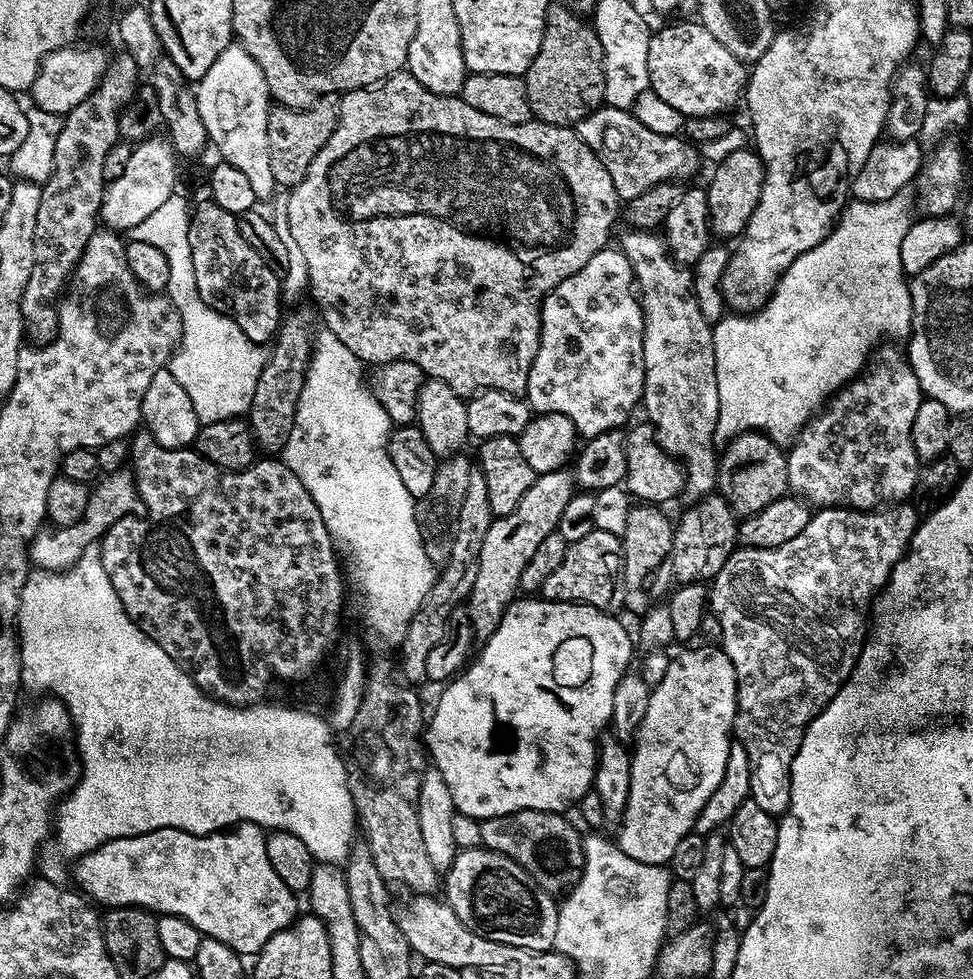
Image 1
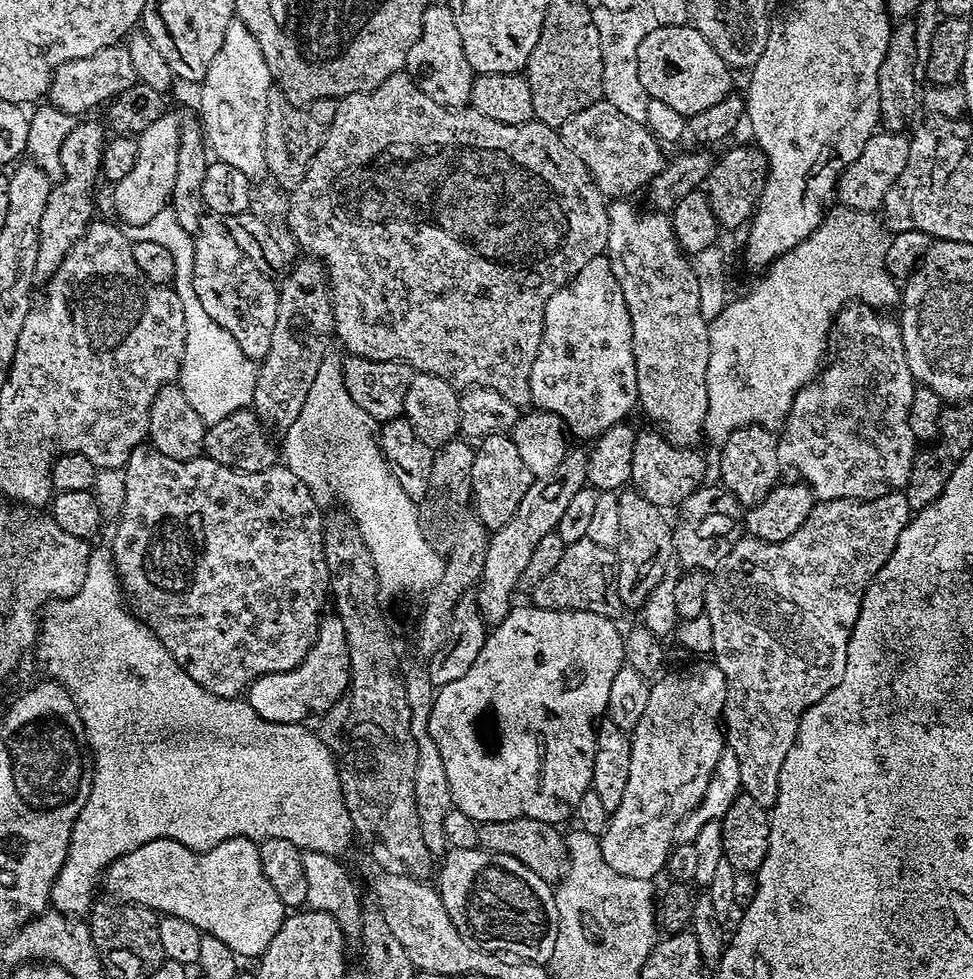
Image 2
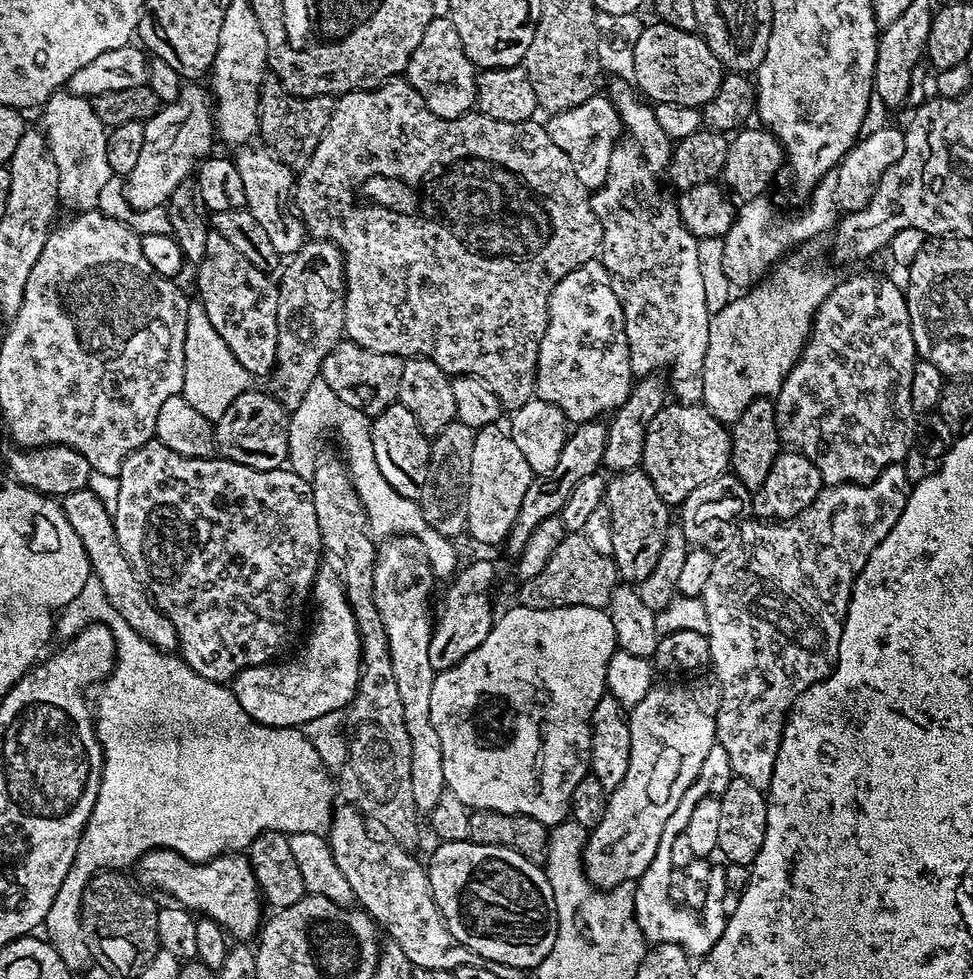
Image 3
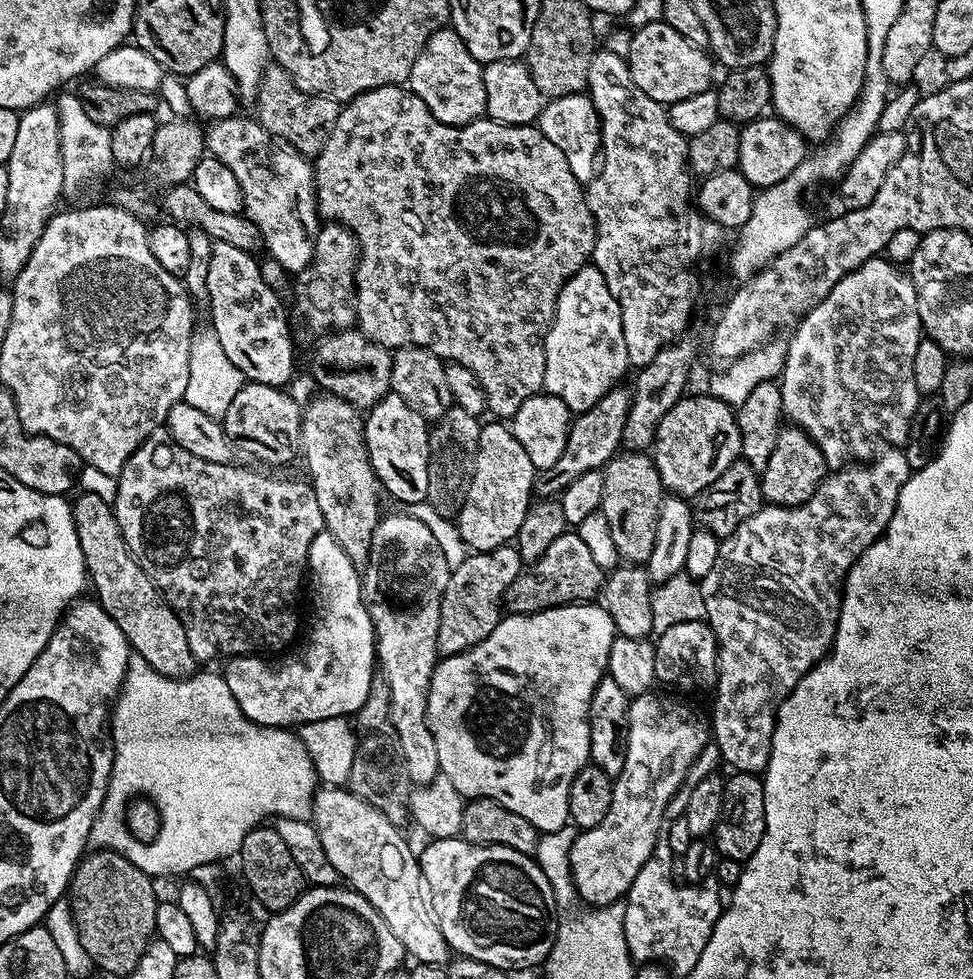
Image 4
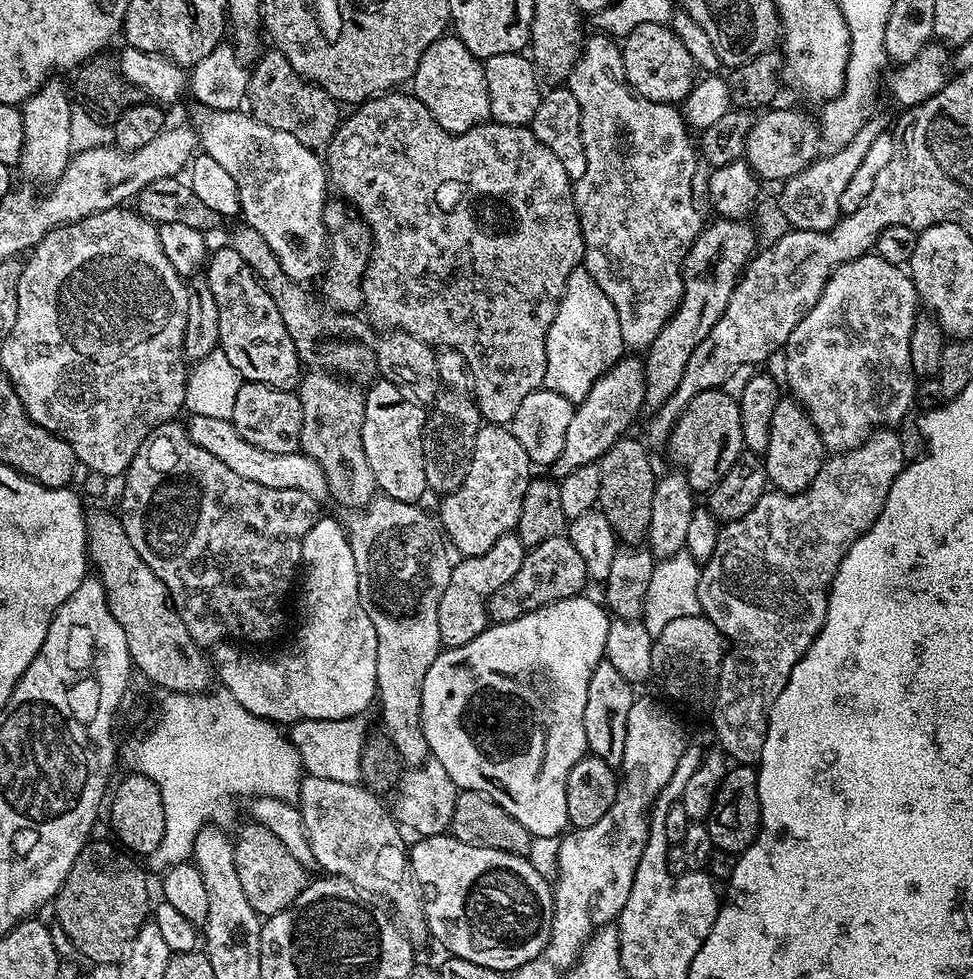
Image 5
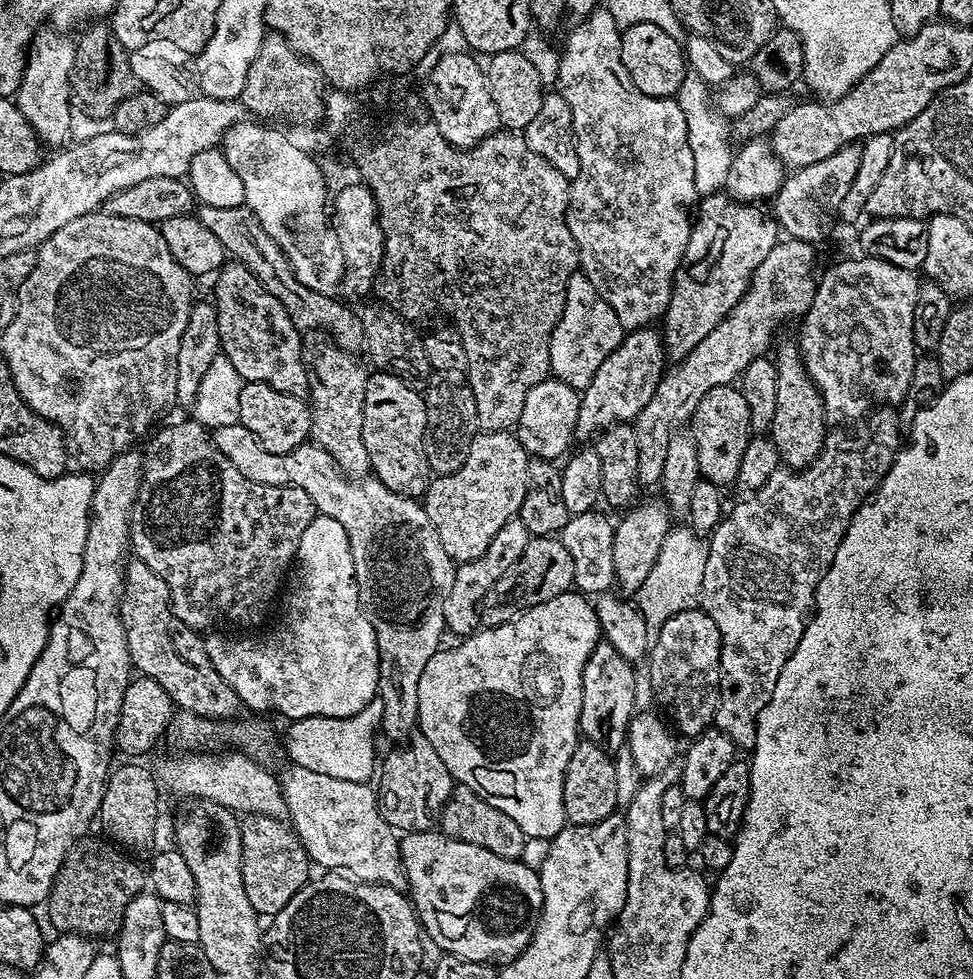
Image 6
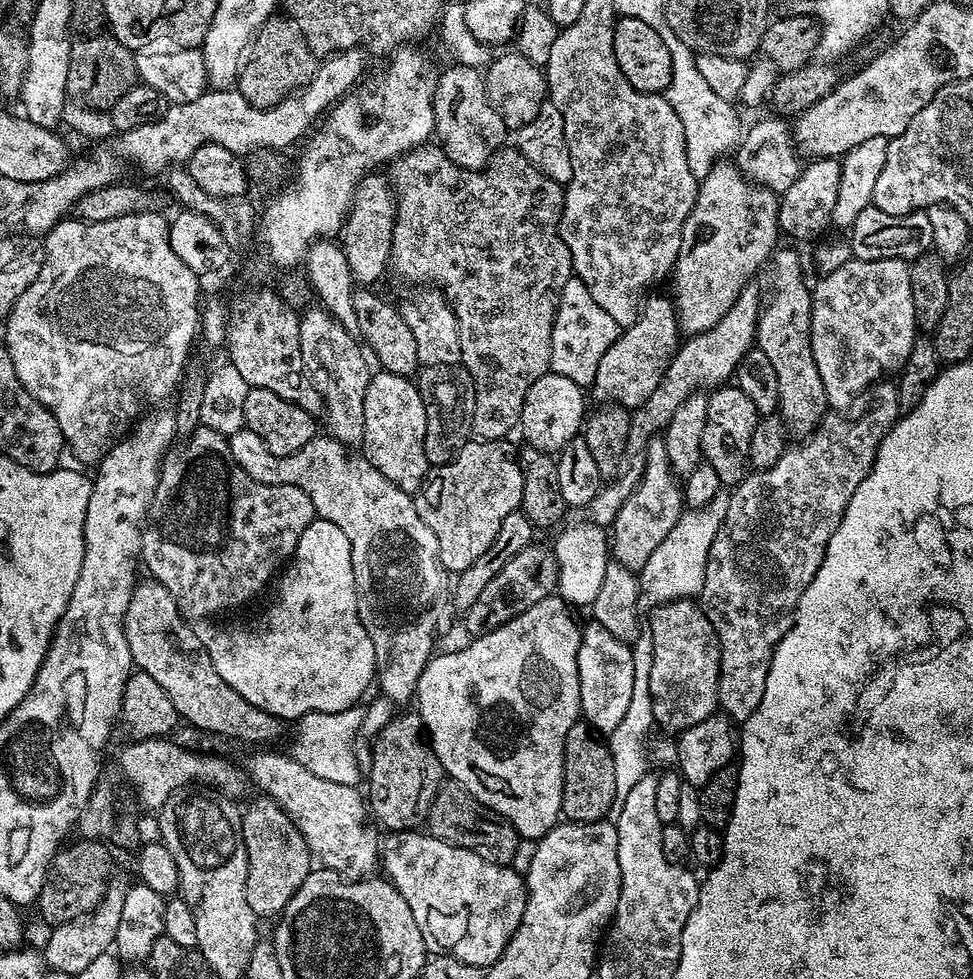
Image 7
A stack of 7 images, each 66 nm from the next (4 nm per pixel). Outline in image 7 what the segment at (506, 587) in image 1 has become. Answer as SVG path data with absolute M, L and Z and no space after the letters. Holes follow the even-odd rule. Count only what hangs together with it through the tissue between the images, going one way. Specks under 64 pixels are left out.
M652 294L645 299L640 317L630 327L623 329L620 336L602 354L602 362L598 362L598 374L594 378L590 392L604 404L619 404L629 410L642 406L650 394L666 374L666 366L670 366L677 348L682 343L680 324L676 320L676 305L671 299Z

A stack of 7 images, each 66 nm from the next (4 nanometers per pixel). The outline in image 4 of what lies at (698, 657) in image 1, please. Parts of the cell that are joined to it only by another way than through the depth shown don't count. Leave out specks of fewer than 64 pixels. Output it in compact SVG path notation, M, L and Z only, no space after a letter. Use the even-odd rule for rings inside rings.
M649 690L637 696L628 706L628 745L626 746L626 766L620 776L615 777L612 786L610 810L602 822L593 828L585 828L577 835L572 849L568 852L568 869L572 871L572 882L576 885L577 897L585 905L603 906L615 904L627 897L628 887L634 882L638 870L651 856L659 838L659 830L666 824L667 804L682 786L687 771L700 752L710 742L710 728L696 712L691 712L676 700L655 696Z

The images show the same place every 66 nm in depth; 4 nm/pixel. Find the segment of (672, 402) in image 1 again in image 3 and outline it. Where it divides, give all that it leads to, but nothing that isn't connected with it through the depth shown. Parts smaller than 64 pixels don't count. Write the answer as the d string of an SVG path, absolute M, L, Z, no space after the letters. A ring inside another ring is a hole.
M613 79L611 83L610 99L620 116L624 133L610 156L606 182L591 193L592 209L602 226L598 259L606 266L614 294L618 294L618 302L622 302L624 307L626 342L633 377L643 378L659 373L659 368L669 368L672 371L671 395L681 404L699 404L704 399L702 370L710 338L710 315L706 306L705 284L698 268L699 240L682 222L679 203L660 189L660 180L662 184L672 157L674 141L668 137L666 130L662 130L662 126L658 126L655 107L641 99L629 81Z

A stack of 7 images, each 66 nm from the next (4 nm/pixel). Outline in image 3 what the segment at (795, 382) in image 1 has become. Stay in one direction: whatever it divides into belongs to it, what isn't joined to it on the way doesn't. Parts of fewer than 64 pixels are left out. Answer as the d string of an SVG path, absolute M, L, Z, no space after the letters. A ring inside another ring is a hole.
M795 256L781 260L759 284L732 298L724 309L710 319L710 338L702 370L702 403L725 426L732 425L742 410L746 410L746 406L755 400L775 397L788 372L795 366L804 343L808 341L808 333L812 331L812 322L820 304L832 293L834 280L822 269L815 268L806 257Z

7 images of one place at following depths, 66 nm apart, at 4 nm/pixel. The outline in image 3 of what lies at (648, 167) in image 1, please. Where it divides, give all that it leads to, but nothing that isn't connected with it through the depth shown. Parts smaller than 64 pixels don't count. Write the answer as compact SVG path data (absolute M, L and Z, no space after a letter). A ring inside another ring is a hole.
M597 94L574 106L565 112L557 112L549 115L546 127L554 146L566 154L568 166L572 173L589 190L595 190L603 186L608 177L610 156L622 135L620 116L616 113L616 107L612 105L607 95Z

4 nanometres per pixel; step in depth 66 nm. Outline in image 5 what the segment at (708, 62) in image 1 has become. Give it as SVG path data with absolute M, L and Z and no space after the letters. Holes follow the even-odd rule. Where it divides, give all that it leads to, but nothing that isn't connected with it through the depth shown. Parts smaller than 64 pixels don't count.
M667 23L638 26L622 40L622 51L628 85L647 100L679 105L690 94L692 85L698 79L698 69L690 58L690 50L682 46Z

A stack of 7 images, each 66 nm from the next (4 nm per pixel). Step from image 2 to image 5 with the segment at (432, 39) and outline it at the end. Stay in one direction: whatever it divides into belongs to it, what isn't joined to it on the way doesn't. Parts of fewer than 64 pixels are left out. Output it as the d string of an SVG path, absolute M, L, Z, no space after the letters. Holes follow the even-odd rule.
M445 34L428 47L410 81L411 91L447 132L465 132L489 119L484 65L455 34Z

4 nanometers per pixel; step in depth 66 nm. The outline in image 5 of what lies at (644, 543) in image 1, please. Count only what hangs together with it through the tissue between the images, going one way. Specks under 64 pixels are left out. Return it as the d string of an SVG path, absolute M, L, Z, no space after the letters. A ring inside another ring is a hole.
M625 434L598 461L602 474L598 508L604 513L606 522L610 522L610 526L616 531L617 541L640 542L647 537L650 502L654 502L658 479L658 472L652 469L652 460L648 455L650 452L643 439L635 440L632 434Z

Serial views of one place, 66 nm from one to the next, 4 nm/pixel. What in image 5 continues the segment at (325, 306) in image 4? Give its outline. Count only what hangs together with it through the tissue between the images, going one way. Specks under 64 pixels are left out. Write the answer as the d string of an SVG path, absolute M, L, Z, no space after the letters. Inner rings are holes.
M332 198L324 208L325 230L330 237L330 263L323 273L324 292L322 296L337 312L359 313L364 307L362 282L366 266L372 257L372 235L368 224L351 204Z

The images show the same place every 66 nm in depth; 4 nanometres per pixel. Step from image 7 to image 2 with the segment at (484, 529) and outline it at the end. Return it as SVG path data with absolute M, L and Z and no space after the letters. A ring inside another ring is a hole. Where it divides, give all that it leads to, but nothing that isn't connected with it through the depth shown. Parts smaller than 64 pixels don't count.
M511 435L485 436L475 445L476 457L472 463L472 503L476 508L475 519L483 522L489 530L506 526L518 510L518 502L532 485L533 474L526 462L518 455L518 446L514 446Z

